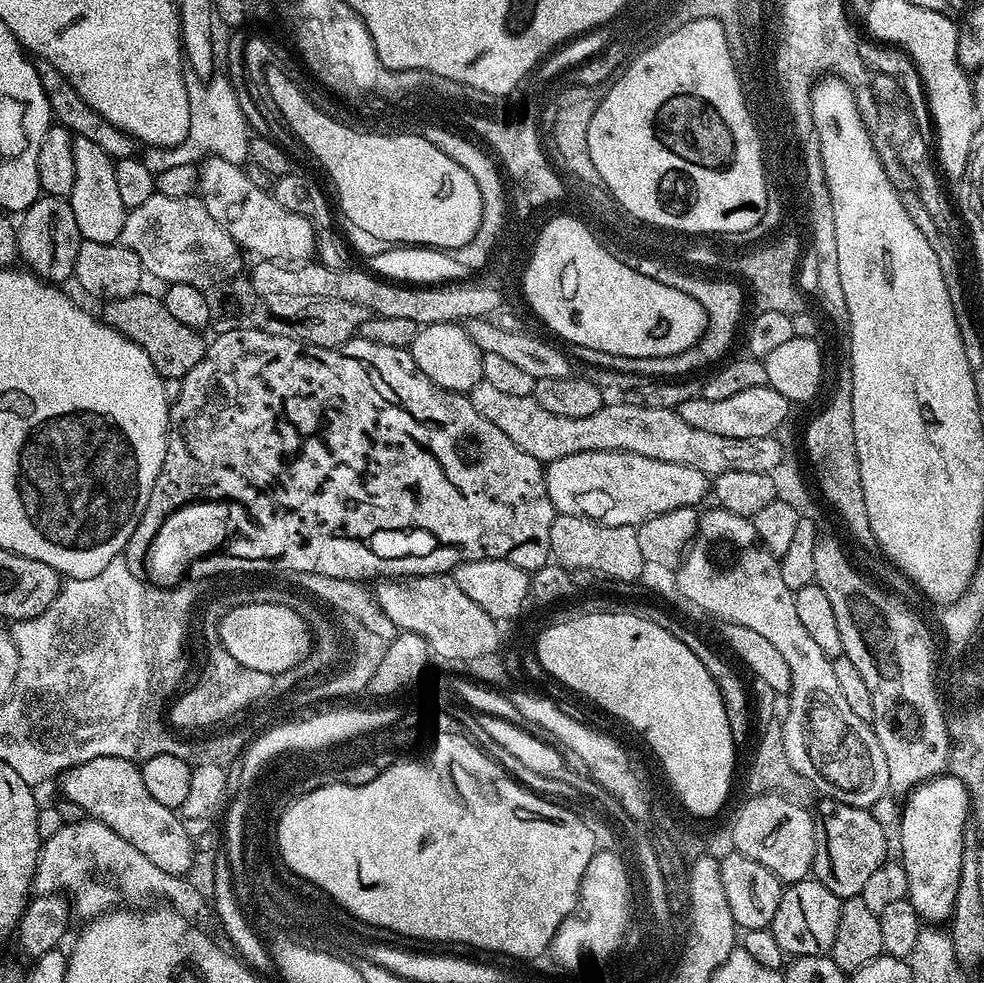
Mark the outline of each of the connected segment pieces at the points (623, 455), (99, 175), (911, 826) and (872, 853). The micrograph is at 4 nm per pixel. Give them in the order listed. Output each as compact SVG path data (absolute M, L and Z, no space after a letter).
M583 452L558 458L547 465L544 481L552 507L561 516L585 516L606 526L639 526L658 514L679 508L696 508L710 492L710 477L694 466L662 462L637 452Z
M77 136L74 139L74 190L70 197L70 203L74 210L74 222L78 222L78 230L84 240L90 242L106 242L107 244L115 244L122 234L122 226L126 210L122 206L122 197L118 195L118 186L114 179L115 163L111 156L106 154L106 150L102 150L101 146L94 146L94 142L90 142L90 138L85 136Z
M937 775L925 781L908 799L904 817L900 820L900 852L908 879L906 899L912 904L921 921L947 921L956 910L956 895L960 886L960 871L964 865L964 824L968 818L968 792L958 778L950 775Z
M827 798L819 802L815 879L823 882L838 897L859 897L866 882L870 882L870 874L874 874L874 870L881 868L889 859L888 836L875 811Z

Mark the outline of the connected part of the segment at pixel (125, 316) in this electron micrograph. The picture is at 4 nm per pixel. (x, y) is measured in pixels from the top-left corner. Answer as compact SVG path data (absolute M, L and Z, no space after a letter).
M141 290L132 296L107 301L103 305L104 313L102 319L115 330L120 332L128 340L134 343L150 358L150 362L156 367L156 372L165 381L179 382L184 379L198 362L202 362L206 340L203 340L201 333L190 326L182 326L166 310L163 299L159 295L147 296L147 291Z

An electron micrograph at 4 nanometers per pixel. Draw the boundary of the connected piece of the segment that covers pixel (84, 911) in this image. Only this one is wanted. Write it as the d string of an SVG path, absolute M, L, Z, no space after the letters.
M91 818L84 819L77 824L64 824L54 838L43 841L40 849L40 856L36 860L36 874L34 877L34 888L37 893L63 893L70 897L71 911L78 917L95 918L103 916L105 912L110 912L124 906L140 906L143 900L148 900L151 896L165 896L167 903L181 912L186 918L193 918L204 908L204 900L200 897L200 892L192 884L187 884L187 879L179 876L172 876L164 870L154 866L141 850L116 834L108 825L102 821Z

